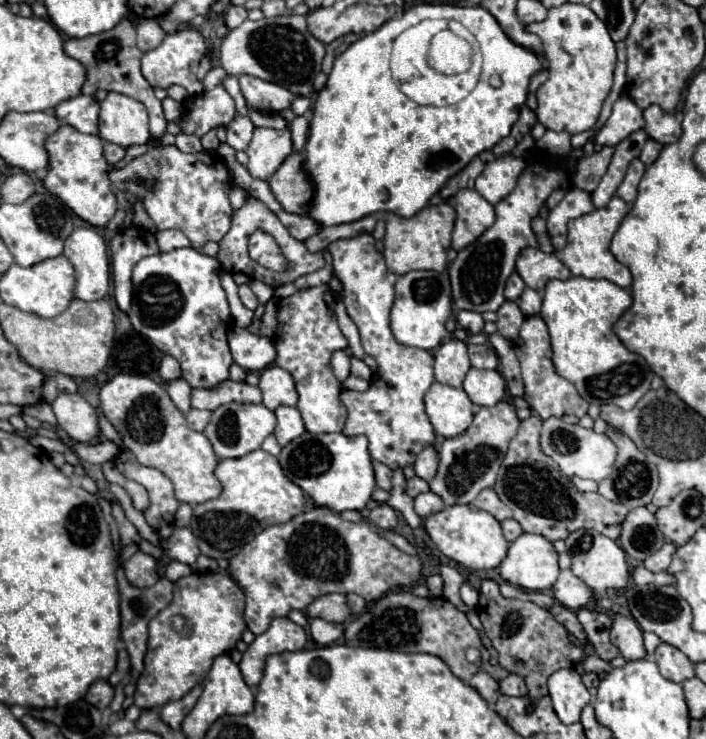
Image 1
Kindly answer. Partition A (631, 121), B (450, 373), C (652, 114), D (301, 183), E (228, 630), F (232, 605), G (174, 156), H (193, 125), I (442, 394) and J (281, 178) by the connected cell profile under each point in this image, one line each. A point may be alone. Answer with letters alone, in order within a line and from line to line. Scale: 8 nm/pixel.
A
B
C
D J
E F
G
H
I

